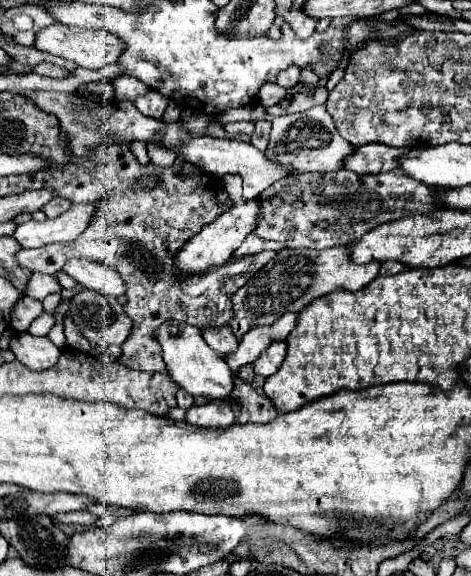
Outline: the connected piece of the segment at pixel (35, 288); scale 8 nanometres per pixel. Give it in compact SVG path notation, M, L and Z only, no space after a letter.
M34 273L32 279L28 281L26 295L34 299L44 299L48 293L62 293L62 287L54 275L44 275L44 273Z

